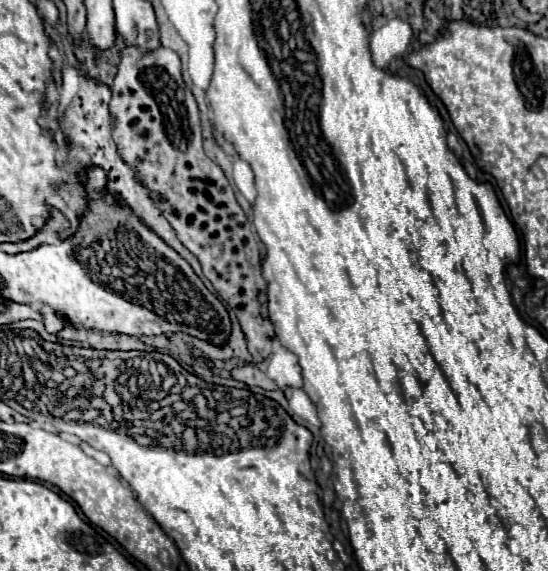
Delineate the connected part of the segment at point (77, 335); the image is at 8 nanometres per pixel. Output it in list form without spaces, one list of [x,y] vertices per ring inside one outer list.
[[[68,325],[64,330],[57,333],[58,338],[70,341],[82,342],[88,337],[86,329],[78,329],[72,325]]]

